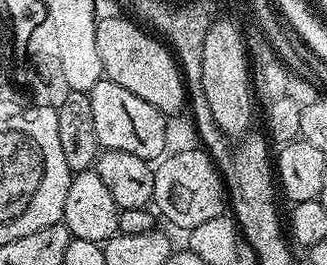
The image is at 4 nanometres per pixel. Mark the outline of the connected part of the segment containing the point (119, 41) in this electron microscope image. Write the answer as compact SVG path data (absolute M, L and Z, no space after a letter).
M131 16L104 17L96 22L96 42L98 56L104 60L104 77L107 80L126 87L126 91L134 91L138 99L146 99L150 107L158 107L165 115L176 115L186 105L186 86L184 75L178 68L178 62L169 46L159 36L153 35L143 24L137 23Z

